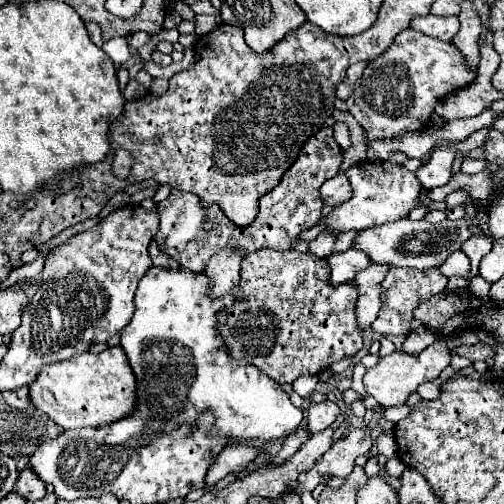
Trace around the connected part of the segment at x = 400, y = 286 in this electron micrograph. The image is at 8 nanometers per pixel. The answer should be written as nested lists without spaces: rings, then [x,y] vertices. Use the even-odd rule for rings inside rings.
[[[391,267],[387,277],[381,283],[381,289],[383,289],[381,291],[381,311],[375,323],[371,325],[371,329],[381,335],[407,335],[411,331],[411,321],[413,321],[411,311],[421,301],[441,293],[447,287],[447,281],[449,279],[437,267],[431,267],[427,271],[419,271],[411,267]]]

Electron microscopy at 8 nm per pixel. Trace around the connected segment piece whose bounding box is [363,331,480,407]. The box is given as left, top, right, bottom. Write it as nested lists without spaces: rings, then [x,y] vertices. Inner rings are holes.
[[[467,331],[463,336],[457,336],[456,338],[450,339],[447,342],[444,340],[437,339],[435,343],[429,345],[425,351],[417,353],[417,355],[407,355],[403,351],[395,351],[383,359],[379,359],[379,363],[371,369],[367,369],[365,377],[363,377],[363,383],[365,383],[365,391],[367,395],[375,397],[377,403],[381,407],[397,407],[397,405],[403,405],[407,401],[409,395],[415,393],[415,389],[421,385],[421,383],[429,383],[429,381],[435,381],[439,377],[439,373],[449,365],[449,351],[447,349],[454,349],[459,345],[474,345],[480,340],[476,334],[471,331]]]

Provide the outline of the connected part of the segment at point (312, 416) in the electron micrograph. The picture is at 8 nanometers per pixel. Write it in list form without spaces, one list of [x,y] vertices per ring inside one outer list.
[[[323,401],[323,403],[311,403],[309,411],[307,411],[307,429],[311,433],[323,431],[325,427],[329,427],[337,415],[341,413],[341,409],[331,403],[331,401]]]

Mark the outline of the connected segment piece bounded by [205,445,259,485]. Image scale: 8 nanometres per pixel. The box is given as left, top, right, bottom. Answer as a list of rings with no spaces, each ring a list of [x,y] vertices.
[[[233,445],[225,447],[211,463],[205,475],[205,485],[215,485],[219,479],[223,479],[231,471],[239,471],[243,465],[253,461],[257,457],[259,449],[253,445]]]

